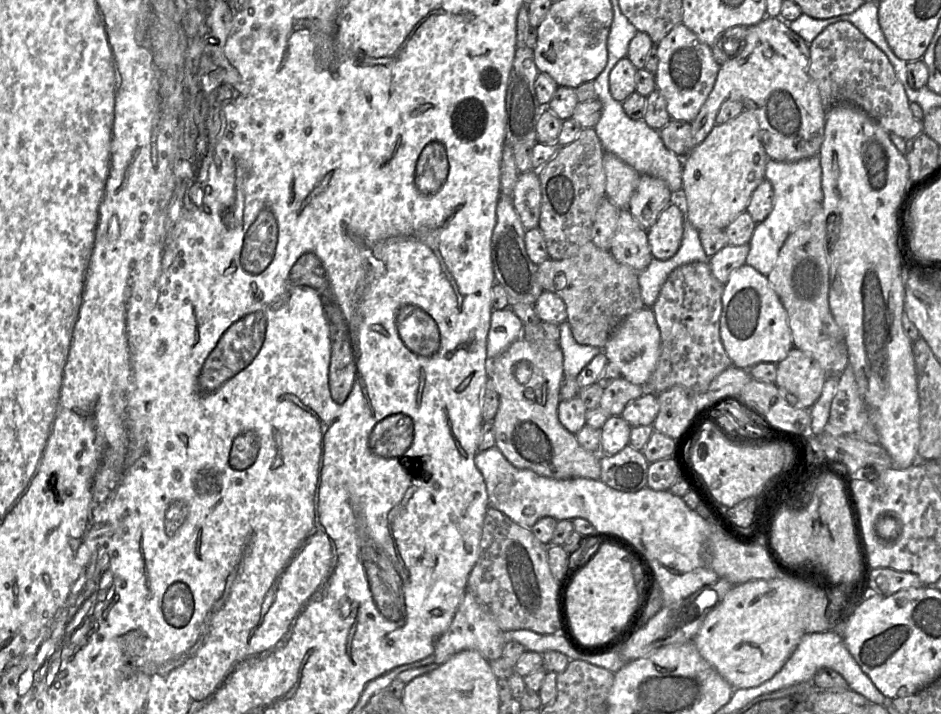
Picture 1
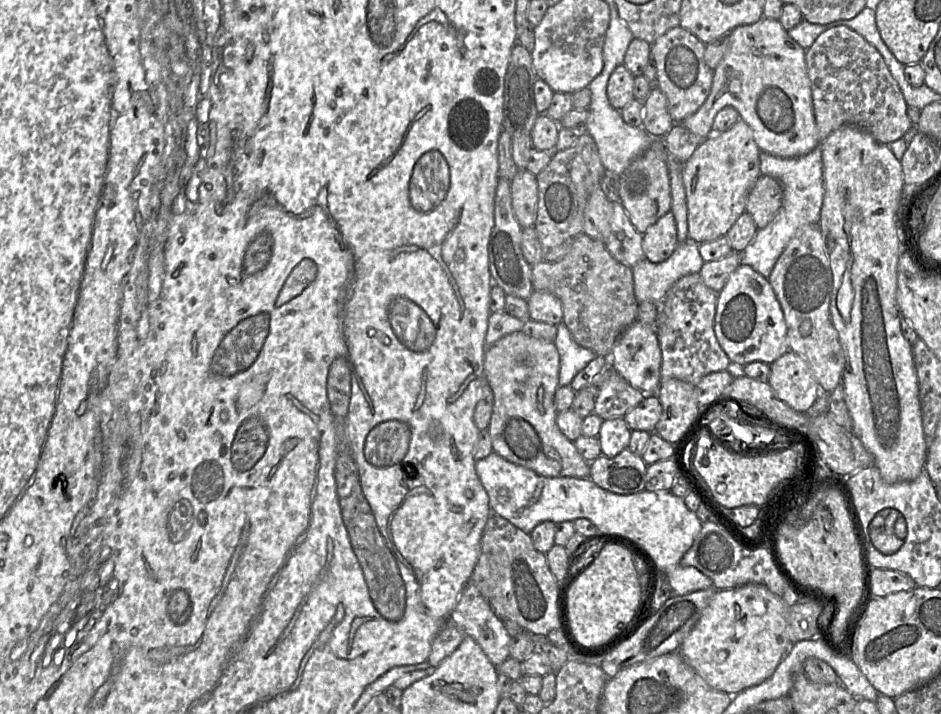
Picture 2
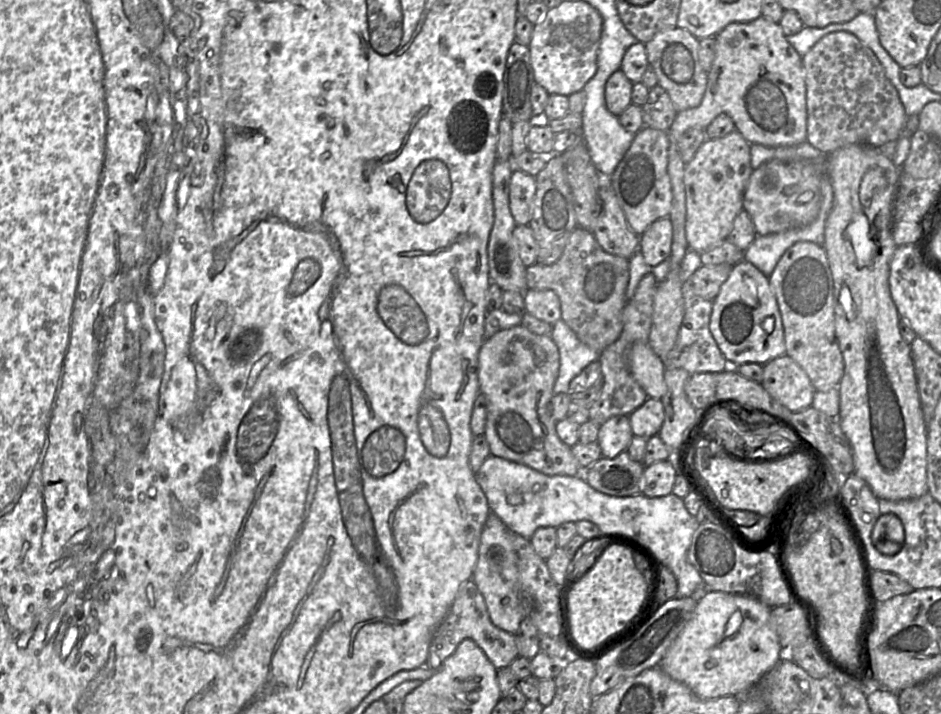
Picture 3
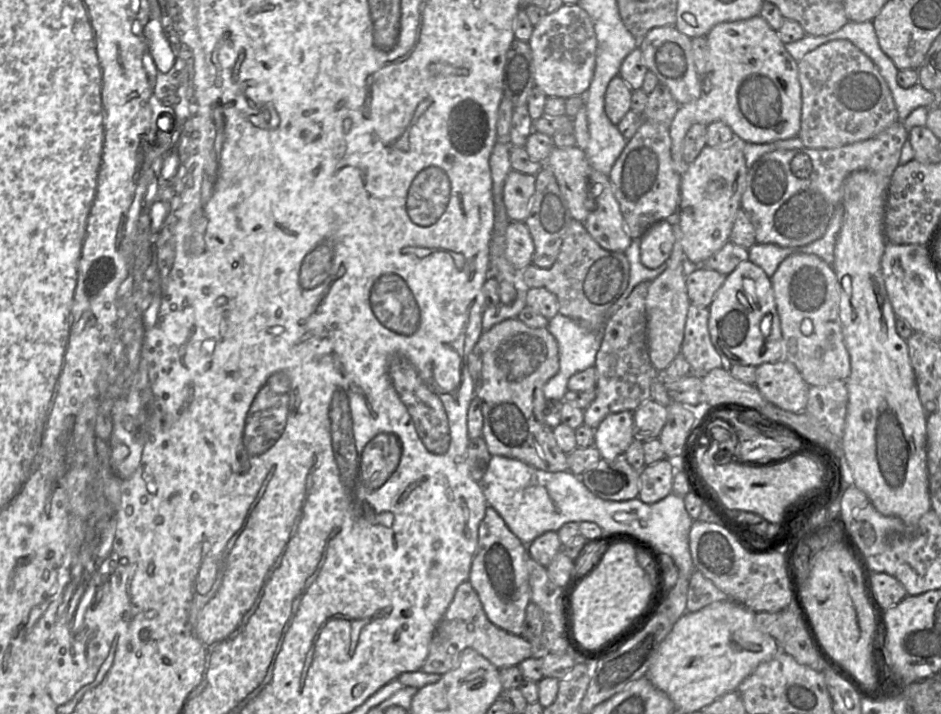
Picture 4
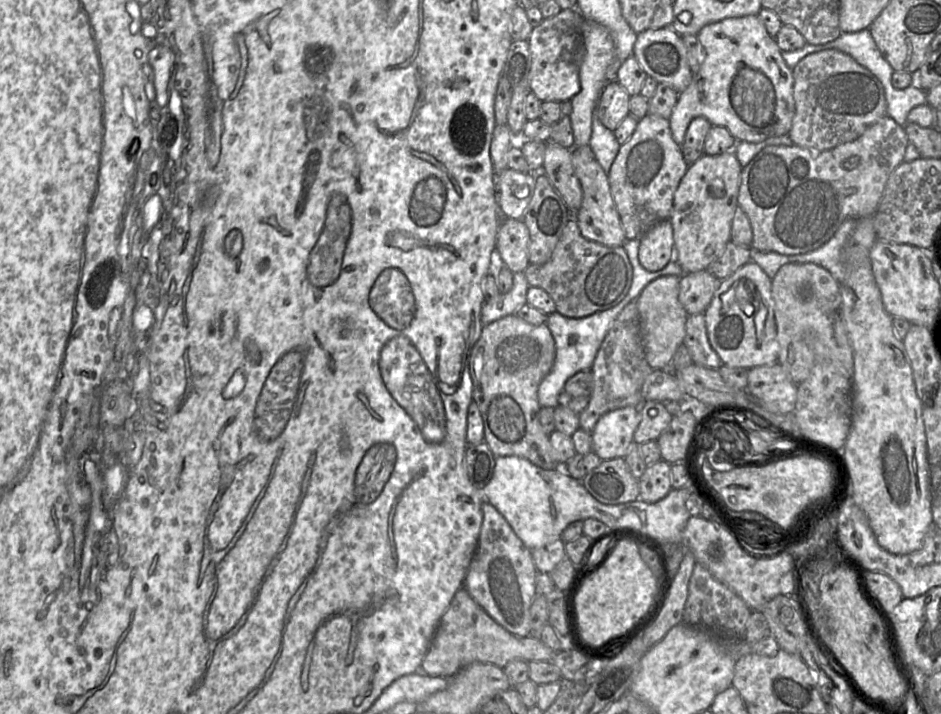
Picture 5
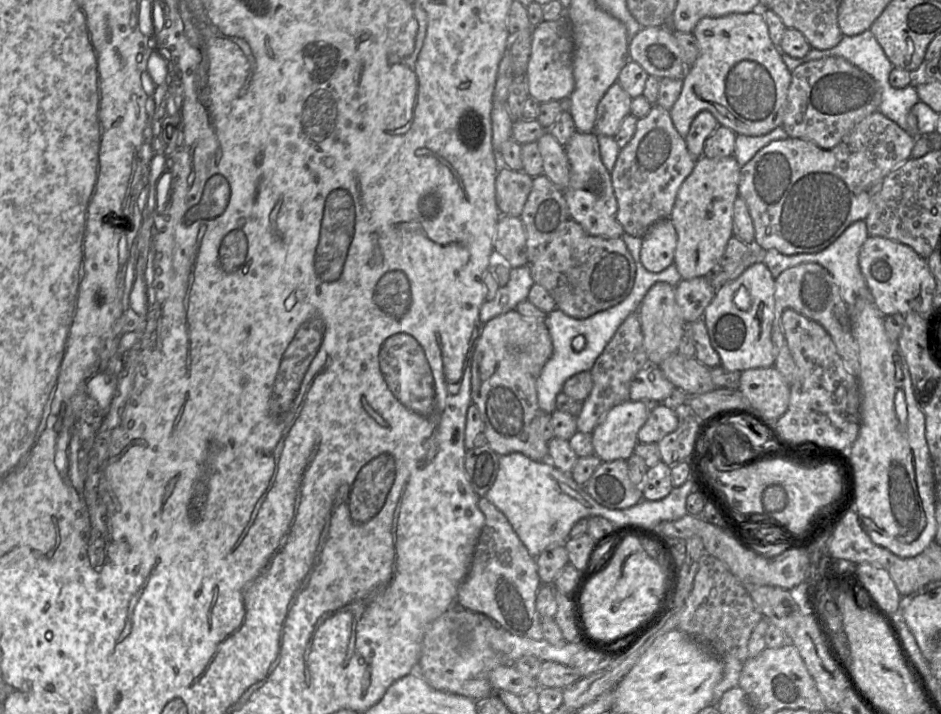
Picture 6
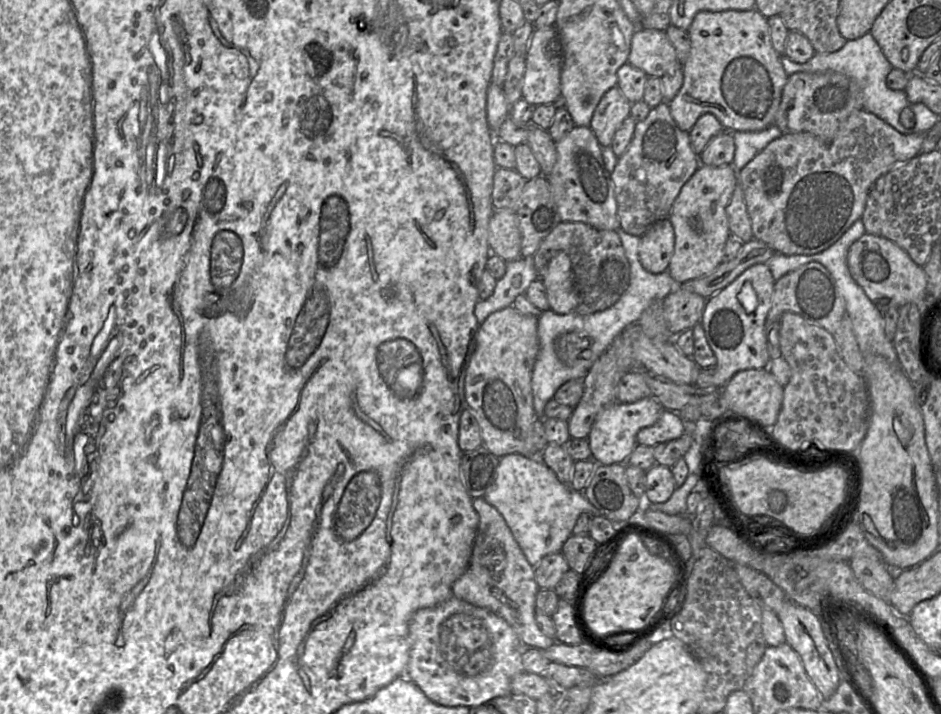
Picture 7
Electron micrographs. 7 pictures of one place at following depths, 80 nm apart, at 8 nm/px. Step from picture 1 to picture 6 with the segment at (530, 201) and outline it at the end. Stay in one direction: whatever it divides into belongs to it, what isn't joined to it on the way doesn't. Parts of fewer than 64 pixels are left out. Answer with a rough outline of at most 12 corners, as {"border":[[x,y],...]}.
{"border":[[500,166],[496,203],[501,215],[519,217],[533,177]]}

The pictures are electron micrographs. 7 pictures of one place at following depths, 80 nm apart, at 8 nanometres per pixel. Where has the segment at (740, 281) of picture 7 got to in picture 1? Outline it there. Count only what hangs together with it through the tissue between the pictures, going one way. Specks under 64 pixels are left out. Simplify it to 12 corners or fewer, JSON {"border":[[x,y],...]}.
{"border":[[767,276],[724,285],[720,337],[732,365],[778,364],[793,346]]}

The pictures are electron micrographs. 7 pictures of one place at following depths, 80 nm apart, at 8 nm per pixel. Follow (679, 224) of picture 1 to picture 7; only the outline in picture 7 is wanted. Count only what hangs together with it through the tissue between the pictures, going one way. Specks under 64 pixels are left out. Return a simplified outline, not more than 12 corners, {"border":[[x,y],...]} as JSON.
{"border":[[669,218],[640,239],[639,260],[652,274],[667,271],[675,233]]}

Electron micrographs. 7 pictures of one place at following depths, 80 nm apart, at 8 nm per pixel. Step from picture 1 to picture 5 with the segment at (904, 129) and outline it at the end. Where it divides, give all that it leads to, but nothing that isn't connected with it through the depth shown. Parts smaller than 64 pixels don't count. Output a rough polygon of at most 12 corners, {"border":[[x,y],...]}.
{"border":[[827,49],[793,68],[787,134],[828,150],[887,115],[881,81]]}

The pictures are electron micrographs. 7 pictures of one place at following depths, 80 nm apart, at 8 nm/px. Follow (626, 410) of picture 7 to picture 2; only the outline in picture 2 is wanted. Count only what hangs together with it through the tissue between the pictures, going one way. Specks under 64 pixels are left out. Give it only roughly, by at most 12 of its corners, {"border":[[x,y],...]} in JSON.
{"border":[[623,417],[603,420],[597,436],[601,455],[628,448],[631,432]]}

